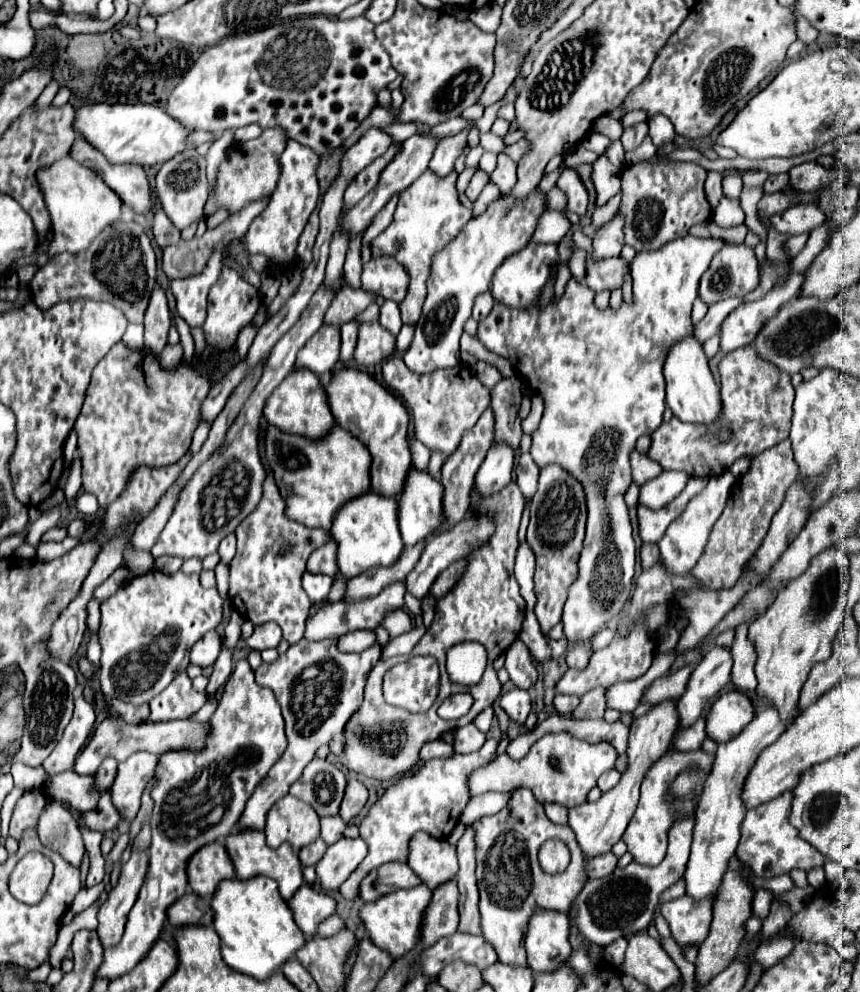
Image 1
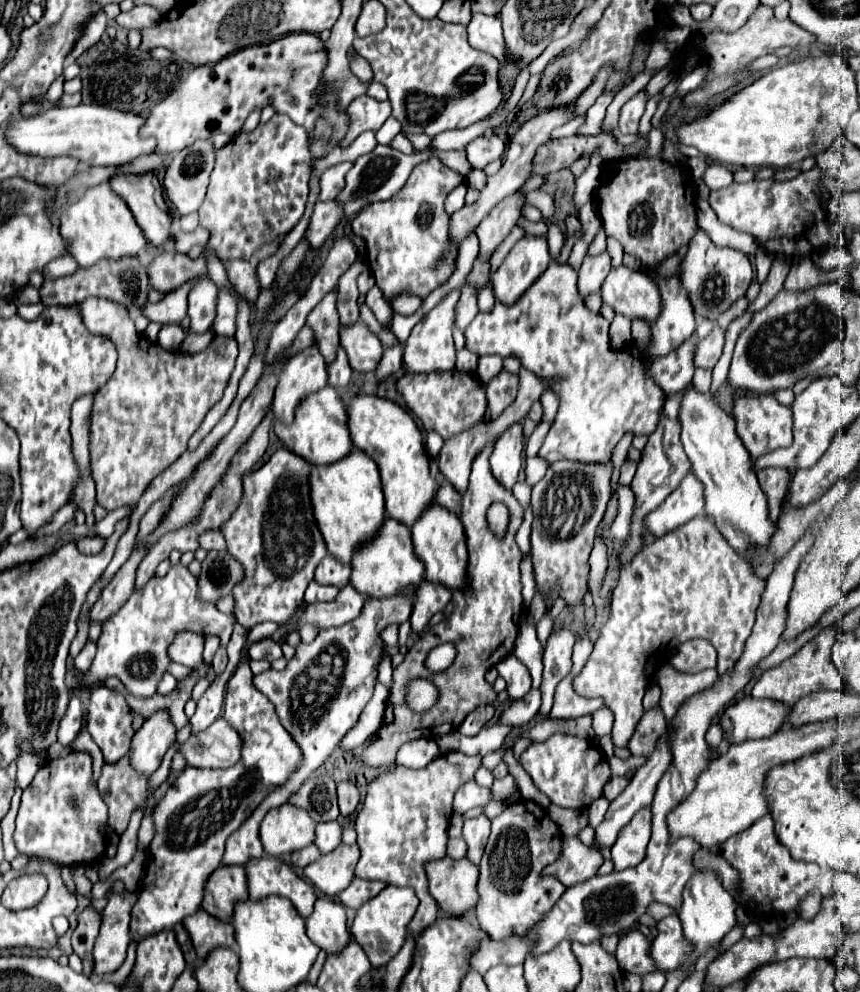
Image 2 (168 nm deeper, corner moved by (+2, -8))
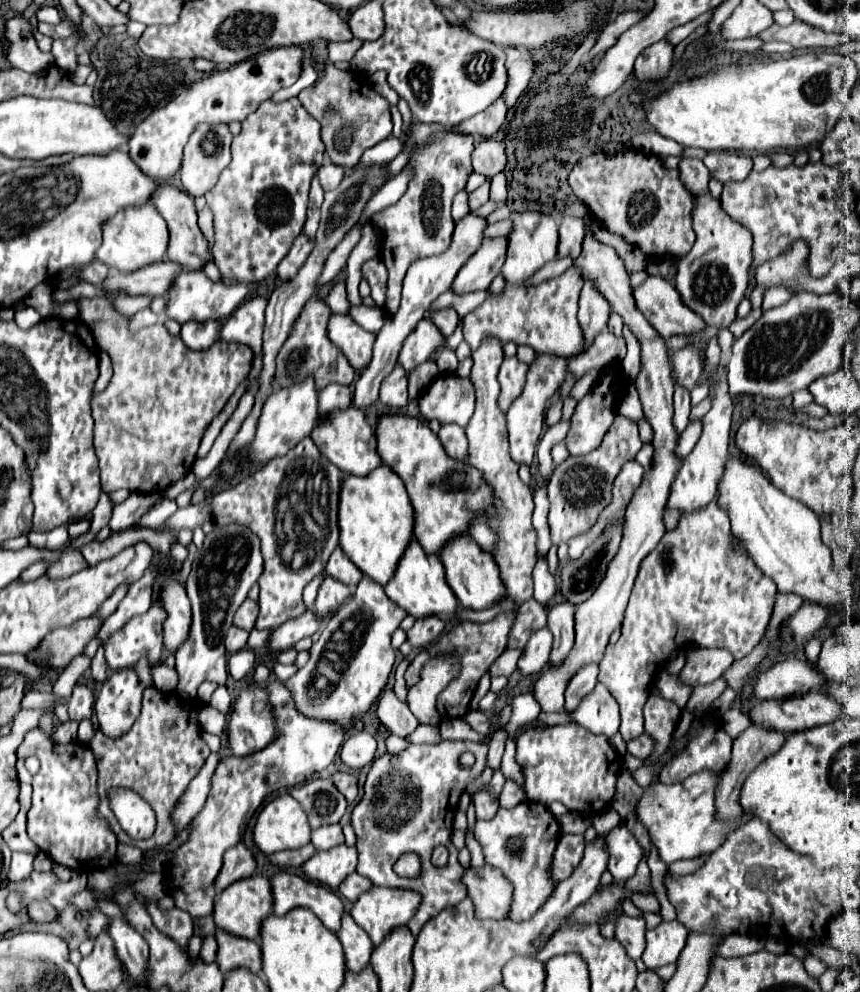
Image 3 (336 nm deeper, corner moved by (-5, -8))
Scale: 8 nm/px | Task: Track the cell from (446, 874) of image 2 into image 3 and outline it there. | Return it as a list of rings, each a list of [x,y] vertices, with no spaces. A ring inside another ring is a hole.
[[[484,865],[482,869],[468,869],[462,881],[468,887],[468,897],[476,907],[478,919],[508,917],[512,887],[502,871]]]

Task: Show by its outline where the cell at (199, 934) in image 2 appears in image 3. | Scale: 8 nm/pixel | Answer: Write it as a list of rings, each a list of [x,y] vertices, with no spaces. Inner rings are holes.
[[[216,931],[218,937],[218,965],[222,973],[230,973],[238,967],[246,967],[256,975],[262,973],[262,951],[258,951],[258,941],[240,939],[226,931]]]

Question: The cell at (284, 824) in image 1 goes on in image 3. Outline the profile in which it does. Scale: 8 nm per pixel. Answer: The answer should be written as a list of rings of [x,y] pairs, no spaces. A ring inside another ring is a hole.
[[[288,793],[268,801],[256,819],[252,839],[266,855],[310,843],[310,825],[300,803]]]

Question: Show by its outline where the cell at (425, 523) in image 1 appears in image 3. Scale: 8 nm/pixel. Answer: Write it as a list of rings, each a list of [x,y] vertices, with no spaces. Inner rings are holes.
[[[464,535],[464,537],[452,539],[450,545],[444,547],[444,551],[440,551],[440,559],[446,569],[448,585],[454,591],[454,595],[458,597],[460,607],[480,611],[480,609],[488,609],[504,599],[506,587],[500,579],[500,571],[498,571],[494,557],[490,553],[482,551],[472,537]]]

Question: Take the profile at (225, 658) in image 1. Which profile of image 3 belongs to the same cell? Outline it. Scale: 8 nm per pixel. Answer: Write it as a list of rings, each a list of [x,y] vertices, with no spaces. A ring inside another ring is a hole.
[[[236,625],[230,627],[228,635],[226,635],[226,653],[236,653],[240,649],[246,647],[246,639],[248,639],[248,633]]]

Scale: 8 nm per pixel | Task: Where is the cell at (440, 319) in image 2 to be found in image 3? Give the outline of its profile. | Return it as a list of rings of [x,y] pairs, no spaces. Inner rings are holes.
[[[424,317],[414,331],[406,337],[400,353],[398,353],[398,365],[406,371],[406,375],[410,375],[420,363],[428,361],[428,357],[444,343],[442,333],[436,329],[436,325]]]

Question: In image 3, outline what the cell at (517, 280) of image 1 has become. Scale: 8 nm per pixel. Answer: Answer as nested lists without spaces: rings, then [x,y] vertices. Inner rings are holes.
[[[524,211],[524,213],[514,213],[512,215],[512,231],[508,235],[508,251],[506,251],[506,261],[502,265],[502,275],[508,283],[520,285],[528,277],[532,277],[542,265],[552,261],[558,251],[558,225],[556,221],[546,215],[546,213],[536,213],[536,211]]]

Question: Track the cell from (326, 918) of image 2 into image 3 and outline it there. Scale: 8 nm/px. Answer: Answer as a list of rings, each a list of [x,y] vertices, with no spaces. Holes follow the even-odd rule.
[[[350,913],[342,917],[342,927],[336,933],[344,953],[346,953],[346,965],[350,971],[362,971],[370,965],[370,955],[374,951],[374,945],[370,943],[370,937],[362,927],[354,923]]]

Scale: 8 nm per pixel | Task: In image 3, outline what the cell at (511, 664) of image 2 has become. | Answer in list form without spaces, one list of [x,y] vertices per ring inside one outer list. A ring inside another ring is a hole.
[[[542,627],[542,629],[534,631],[534,635],[528,639],[528,643],[522,649],[522,655],[518,659],[518,667],[520,667],[522,675],[526,675],[526,677],[536,675],[548,665],[552,641],[554,639],[552,639],[548,627]]]

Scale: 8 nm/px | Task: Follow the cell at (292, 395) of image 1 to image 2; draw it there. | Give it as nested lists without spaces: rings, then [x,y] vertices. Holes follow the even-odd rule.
[[[331,385],[315,391],[315,395],[307,395],[307,399],[303,403],[299,403],[299,407],[295,409],[295,419],[293,419],[291,427],[283,427],[281,423],[275,423],[273,429],[275,429],[277,439],[283,443],[283,447],[287,447],[291,453],[307,459],[313,465],[335,463],[335,461],[343,459],[353,447],[353,443],[349,439],[349,431],[347,431],[345,405],[339,401],[339,397]]]

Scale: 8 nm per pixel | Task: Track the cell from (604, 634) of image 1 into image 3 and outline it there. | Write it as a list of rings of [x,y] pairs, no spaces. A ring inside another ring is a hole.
[[[592,663],[588,667],[582,667],[578,671],[578,675],[574,675],[566,687],[566,711],[574,711],[578,707],[578,703],[582,701],[584,695],[588,695],[594,689],[596,683],[596,675],[598,675],[598,665]]]

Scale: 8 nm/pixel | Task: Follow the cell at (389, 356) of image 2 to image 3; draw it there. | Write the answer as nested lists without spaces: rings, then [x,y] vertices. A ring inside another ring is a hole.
[[[394,367],[390,377],[386,377],[382,387],[380,387],[380,403],[386,405],[388,409],[400,411],[408,403],[406,387],[408,387],[408,379],[406,379],[404,369],[402,367]]]

